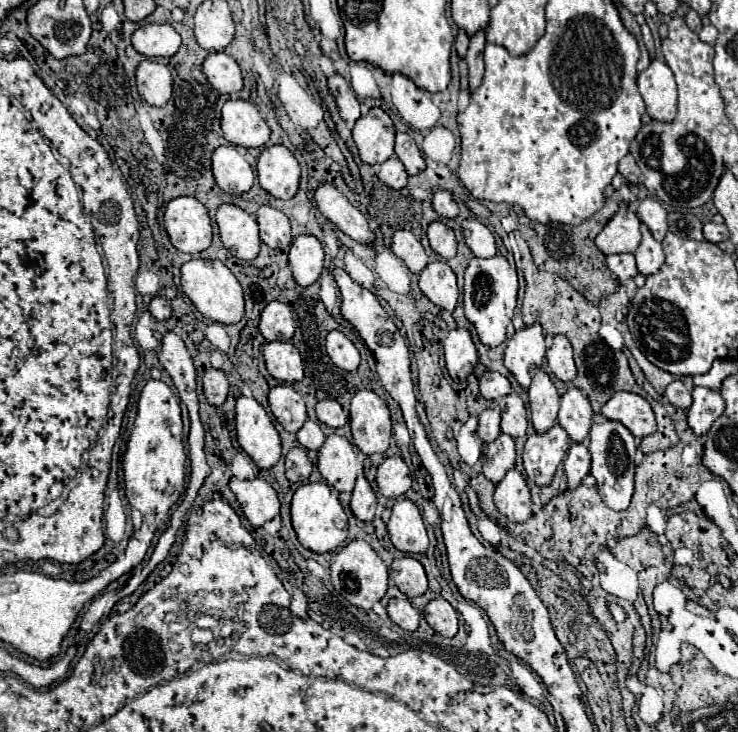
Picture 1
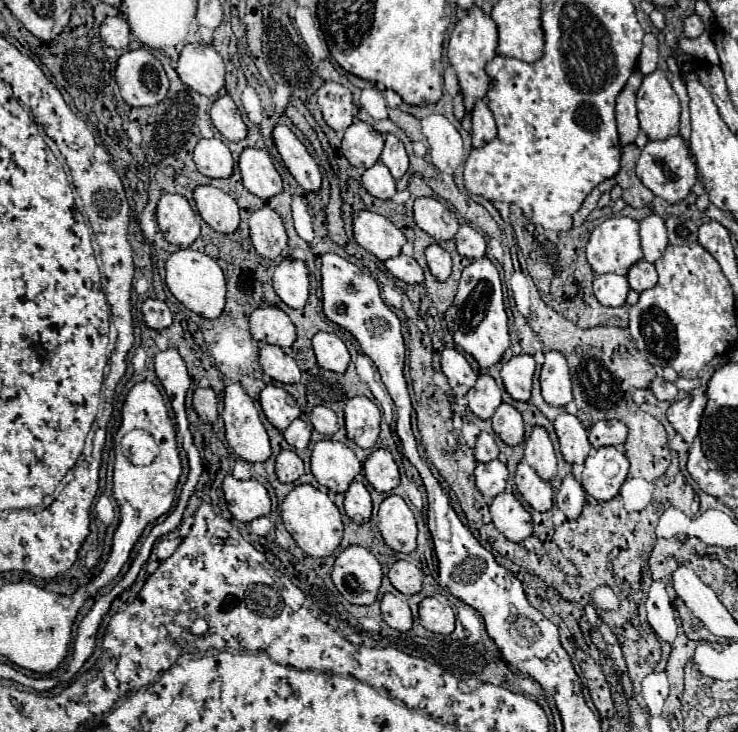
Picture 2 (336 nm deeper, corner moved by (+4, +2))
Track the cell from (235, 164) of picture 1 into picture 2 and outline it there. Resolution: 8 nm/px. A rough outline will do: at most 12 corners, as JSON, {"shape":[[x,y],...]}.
{"shape":[[199,139],[199,173],[225,179],[233,175],[233,157],[221,139]]}

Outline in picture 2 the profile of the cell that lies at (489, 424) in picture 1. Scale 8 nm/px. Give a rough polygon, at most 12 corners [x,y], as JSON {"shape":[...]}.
{"shape":[[481,431],[475,457],[487,463],[497,459],[495,439],[489,433]]}

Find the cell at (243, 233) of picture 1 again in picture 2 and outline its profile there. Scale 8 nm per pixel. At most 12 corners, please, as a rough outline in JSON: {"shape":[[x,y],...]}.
{"shape":[[213,185],[195,189],[201,219],[217,233],[239,229],[237,201]]}

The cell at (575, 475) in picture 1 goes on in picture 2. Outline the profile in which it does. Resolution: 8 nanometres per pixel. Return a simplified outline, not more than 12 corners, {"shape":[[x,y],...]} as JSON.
{"shape":[[565,475],[555,499],[575,519],[587,501],[581,481]]}

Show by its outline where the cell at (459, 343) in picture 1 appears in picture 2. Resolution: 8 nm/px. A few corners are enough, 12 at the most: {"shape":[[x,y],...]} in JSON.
{"shape":[[441,351],[441,369],[457,397],[477,381],[463,353]]}

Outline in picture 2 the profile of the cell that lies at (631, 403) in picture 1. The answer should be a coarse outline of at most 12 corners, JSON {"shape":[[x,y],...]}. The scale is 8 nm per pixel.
{"shape":[[619,419],[597,421],[589,429],[593,447],[625,443],[629,427]]}

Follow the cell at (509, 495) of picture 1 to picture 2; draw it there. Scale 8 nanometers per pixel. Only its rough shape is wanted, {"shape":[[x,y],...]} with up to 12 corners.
{"shape":[[511,491],[491,501],[495,527],[511,541],[533,531],[529,511]]}

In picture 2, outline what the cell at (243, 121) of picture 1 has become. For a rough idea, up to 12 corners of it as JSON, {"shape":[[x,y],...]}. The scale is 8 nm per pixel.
{"shape":[[229,95],[215,99],[211,121],[227,141],[247,137],[247,125]]}

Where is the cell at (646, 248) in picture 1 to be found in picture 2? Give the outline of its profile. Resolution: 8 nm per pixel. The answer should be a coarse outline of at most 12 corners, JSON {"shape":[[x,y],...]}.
{"shape":[[639,259],[627,273],[629,287],[641,293],[657,283],[655,265]]}

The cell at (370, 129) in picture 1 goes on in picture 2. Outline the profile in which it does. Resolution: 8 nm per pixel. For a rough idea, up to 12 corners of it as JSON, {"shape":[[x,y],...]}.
{"shape":[[353,119],[341,151],[351,165],[379,161],[385,139],[369,123]]}

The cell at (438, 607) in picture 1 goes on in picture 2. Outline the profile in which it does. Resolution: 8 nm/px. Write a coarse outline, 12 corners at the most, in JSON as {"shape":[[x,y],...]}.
{"shape":[[435,597],[419,603],[421,625],[447,635],[455,629],[453,609]]}

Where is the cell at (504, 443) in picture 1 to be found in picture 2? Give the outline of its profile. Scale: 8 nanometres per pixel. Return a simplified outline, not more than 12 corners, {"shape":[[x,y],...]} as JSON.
{"shape":[[503,461],[477,463],[475,481],[485,499],[505,489]]}

